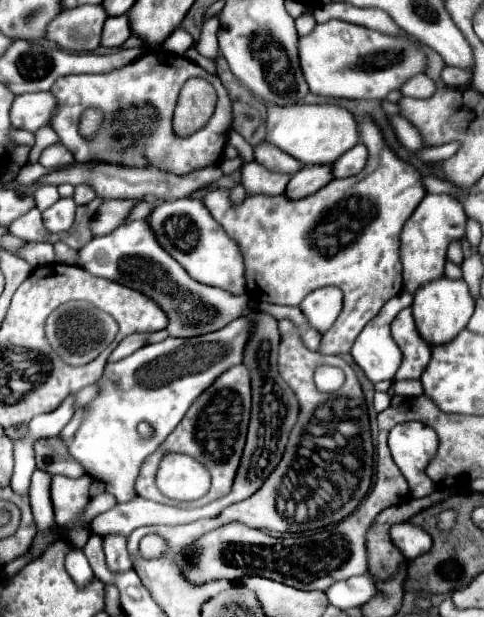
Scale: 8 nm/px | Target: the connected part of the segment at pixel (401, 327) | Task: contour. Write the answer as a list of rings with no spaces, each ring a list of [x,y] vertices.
[[[405,307],[397,313],[395,321],[391,323],[391,335],[403,353],[403,363],[395,375],[395,381],[419,379],[429,365],[427,361],[431,357],[431,347],[417,333],[411,307]]]

